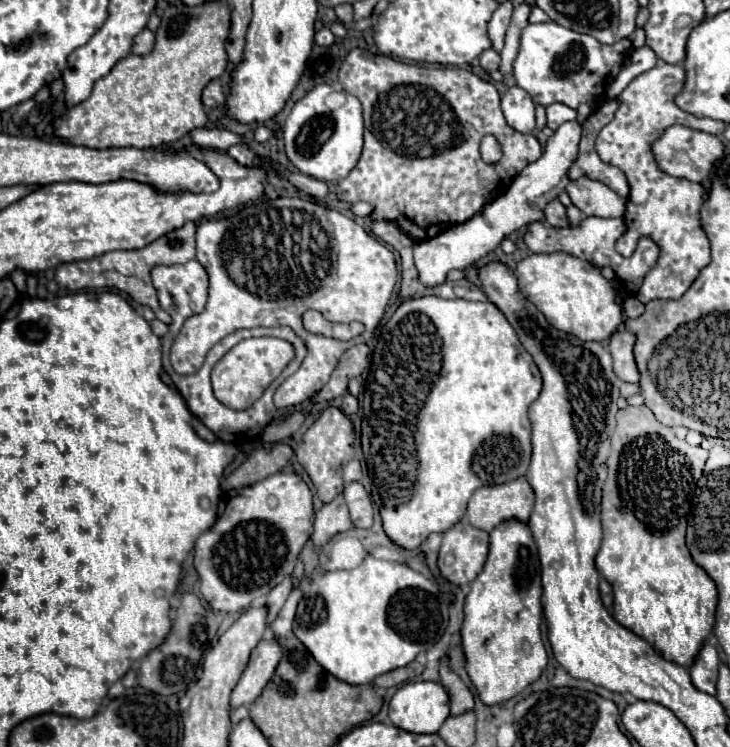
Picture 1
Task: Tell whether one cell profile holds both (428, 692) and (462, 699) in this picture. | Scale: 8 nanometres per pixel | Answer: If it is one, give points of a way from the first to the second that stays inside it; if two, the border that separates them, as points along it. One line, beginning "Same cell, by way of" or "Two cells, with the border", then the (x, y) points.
Two cells, with the border (437, 680), (442, 684), (442, 687), (444, 687), (446, 693), (448, 694), (448, 697), (450, 698), (449, 716)

